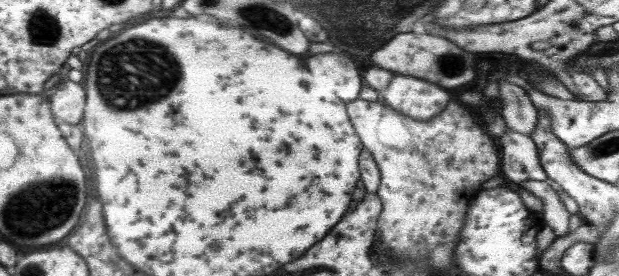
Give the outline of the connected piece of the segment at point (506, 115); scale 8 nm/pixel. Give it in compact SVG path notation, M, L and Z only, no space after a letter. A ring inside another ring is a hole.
M500 80L499 97L502 101L501 115L510 130L530 136L538 114L530 95L520 86Z

